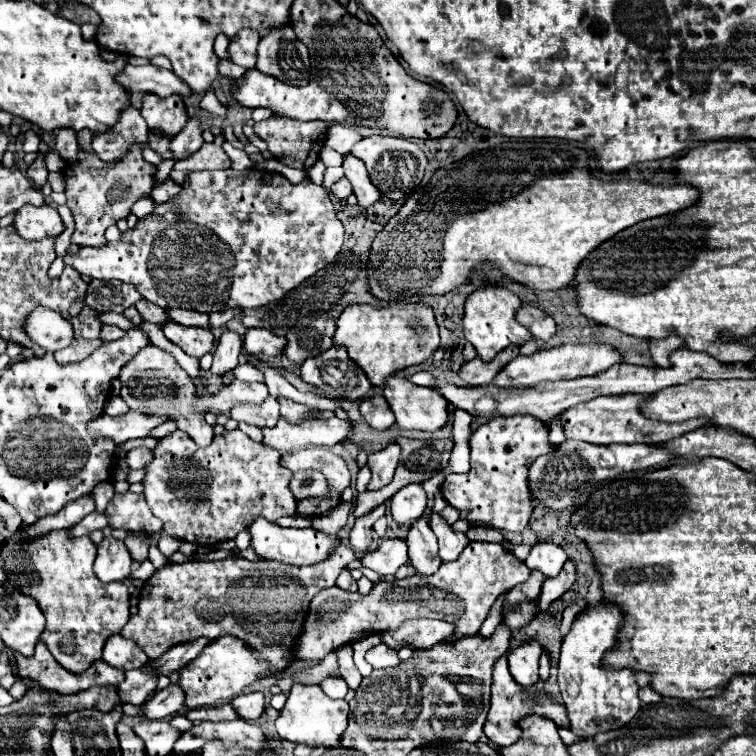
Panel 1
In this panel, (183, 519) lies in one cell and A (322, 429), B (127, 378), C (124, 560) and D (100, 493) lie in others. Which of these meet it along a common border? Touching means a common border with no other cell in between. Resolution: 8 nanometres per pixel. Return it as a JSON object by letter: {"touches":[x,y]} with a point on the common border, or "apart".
{"A":{"touches":[270,447]},"B":{"touches":[193,439]},"C":"apart","D":"apart"}

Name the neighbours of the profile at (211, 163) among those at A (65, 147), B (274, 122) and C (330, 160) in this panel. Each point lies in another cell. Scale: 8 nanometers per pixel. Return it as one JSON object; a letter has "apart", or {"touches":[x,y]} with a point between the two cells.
{"A":"apart","B":"apart","C":"apart"}

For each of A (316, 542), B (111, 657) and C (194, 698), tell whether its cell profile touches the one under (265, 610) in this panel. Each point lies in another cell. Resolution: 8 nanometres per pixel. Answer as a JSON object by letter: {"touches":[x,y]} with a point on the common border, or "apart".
{"A":{"touches":[300,566]},"B":{"touches":[138,645]},"C":{"touches":[249,646]}}

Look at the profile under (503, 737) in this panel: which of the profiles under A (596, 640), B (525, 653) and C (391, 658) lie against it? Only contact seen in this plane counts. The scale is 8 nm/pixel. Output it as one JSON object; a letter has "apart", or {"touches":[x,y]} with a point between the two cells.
{"A":{"touches":[567,715]},"B":{"touches":[515,679]},"C":"apart"}

